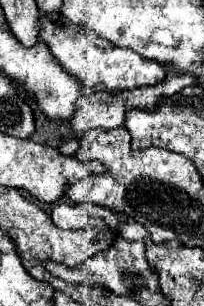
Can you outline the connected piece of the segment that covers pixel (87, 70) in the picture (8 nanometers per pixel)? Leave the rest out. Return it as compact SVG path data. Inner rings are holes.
M66 17L58 19L40 19L40 39L50 47L54 57L64 65L66 71L76 75L86 87L94 89L98 83L102 83L108 91L122 91L122 89L134 89L134 87L146 87L146 85L158 85L166 77L164 65L144 59L132 49L122 49L112 45L110 41L98 37L96 33L84 33L80 25L74 25Z

